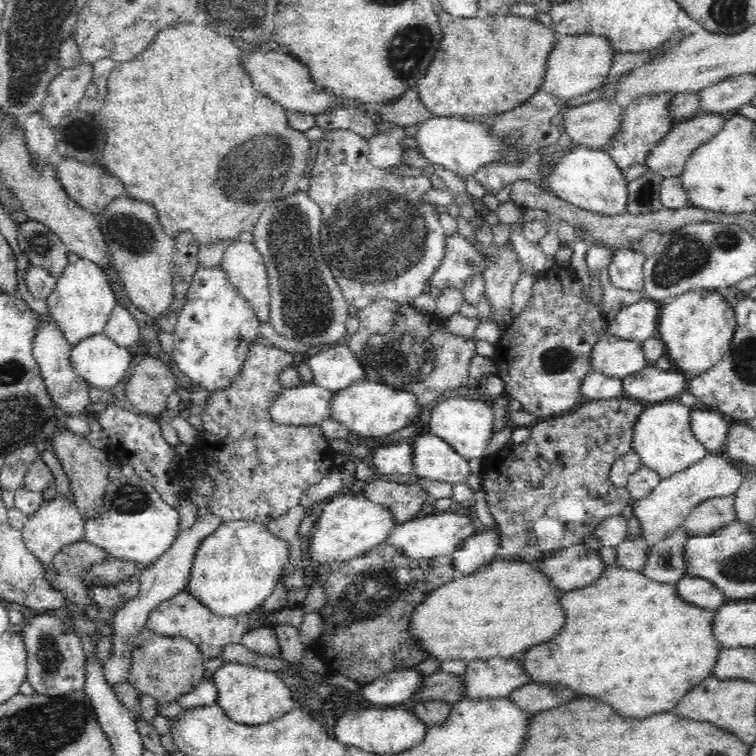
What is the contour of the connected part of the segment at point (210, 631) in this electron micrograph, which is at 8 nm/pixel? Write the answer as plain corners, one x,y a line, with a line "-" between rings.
186,588
159,604
158,608
155,608
150,614
146,625
154,627
162,634
184,635
199,646
205,660
212,660
212,658
222,658
226,646
242,644
244,636
250,634
252,630
271,628
270,620
268,620
270,616
272,616
272,611
266,610
266,606
263,604
242,611
240,614
218,615
200,597
196,597
192,591
188,591

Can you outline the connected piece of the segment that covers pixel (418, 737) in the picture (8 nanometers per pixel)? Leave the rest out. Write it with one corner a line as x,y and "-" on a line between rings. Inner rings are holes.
402,706
375,707
339,717
331,726
334,737
372,754
396,754
419,745
428,734
428,723

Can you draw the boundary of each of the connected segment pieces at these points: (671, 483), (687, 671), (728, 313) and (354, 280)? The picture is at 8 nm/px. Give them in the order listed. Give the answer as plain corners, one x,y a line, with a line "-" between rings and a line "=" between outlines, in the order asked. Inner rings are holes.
724,451
710,453
686,470
662,479
646,498
635,501
634,515
642,525
642,536
652,544
658,542
667,532
684,525
688,514
702,502
738,492
744,479
745,475
741,471
739,461
726,455
=
618,565
607,568
594,584
578,590
565,592
562,596
562,603
564,603
564,607
568,611
568,626
564,626
560,636
554,637
550,644
546,642
546,644
534,645
522,656
522,659
526,661
528,671
534,673
534,681
556,682
558,680
558,682
566,682
572,688
578,688
584,694
592,694
592,696
598,696
598,698
610,698
610,702
614,702
614,706
618,706
616,709
622,715
644,718
656,713
672,711
680,704
682,698
690,690
702,684
706,678
714,676
714,670
716,670
718,660
720,660
720,654
722,654
722,650
725,648
722,639
716,635
716,618
718,618
720,607
698,606
698,603
690,602
682,597
680,589
678,589
678,583
660,582
658,579
654,579
644,573
644,571
632,569
632,567
=
694,288
661,305
659,337
666,344
670,360
674,361
682,371
686,371
690,377
701,375
731,351
734,334
738,328
737,302
735,300
730,302
724,295
725,291
721,290
=
329,130
319,139
306,193
322,211
321,253
348,306
362,311
382,300
412,304
423,294
426,282
438,273
446,258
449,237
434,202
424,200
425,193
432,188
430,177
426,175
410,176
391,166
372,163
370,141
361,134
351,130

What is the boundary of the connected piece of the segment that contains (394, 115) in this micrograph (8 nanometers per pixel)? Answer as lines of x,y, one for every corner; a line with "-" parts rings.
418,88
408,90
396,102
388,104
381,112
385,124
393,126
418,126
434,118
435,114
426,107

